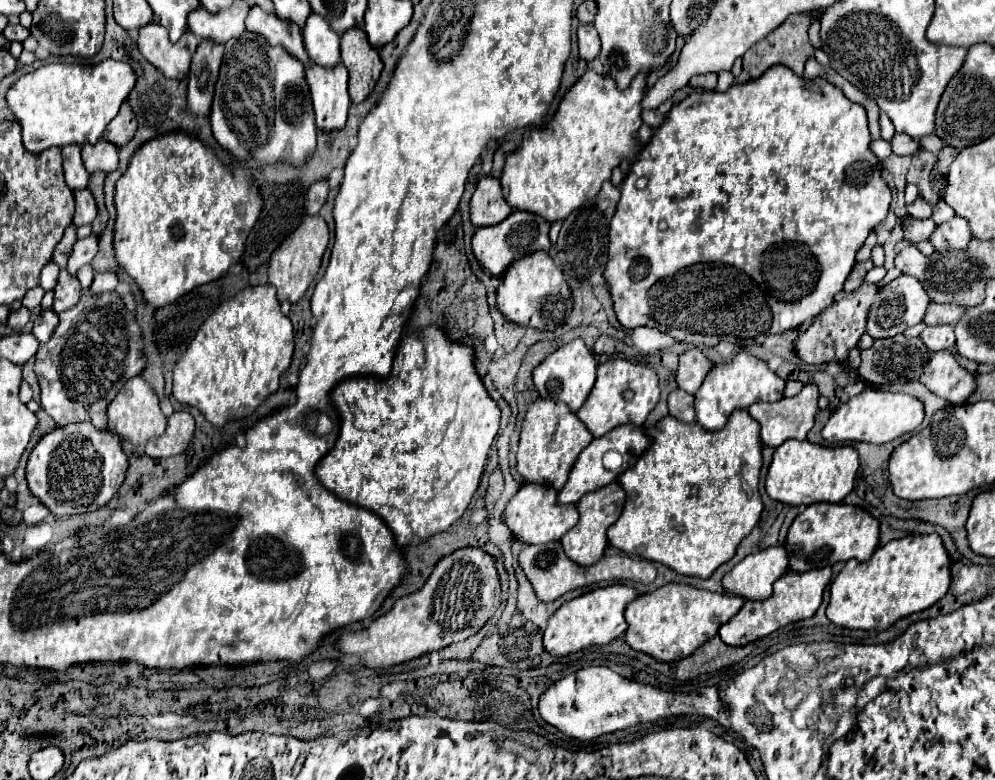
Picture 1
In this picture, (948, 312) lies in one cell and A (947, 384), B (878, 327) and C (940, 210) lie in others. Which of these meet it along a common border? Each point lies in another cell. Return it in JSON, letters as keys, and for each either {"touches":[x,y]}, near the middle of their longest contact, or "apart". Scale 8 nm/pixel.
{"A":"apart","B":{"touches":[927,311]},"C":"apart"}

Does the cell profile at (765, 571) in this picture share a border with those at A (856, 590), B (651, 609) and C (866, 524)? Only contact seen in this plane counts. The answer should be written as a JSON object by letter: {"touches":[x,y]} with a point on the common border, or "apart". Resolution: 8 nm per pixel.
{"A":"apart","B":{"touches":[735,594]},"C":{"touches":[788,556]}}

